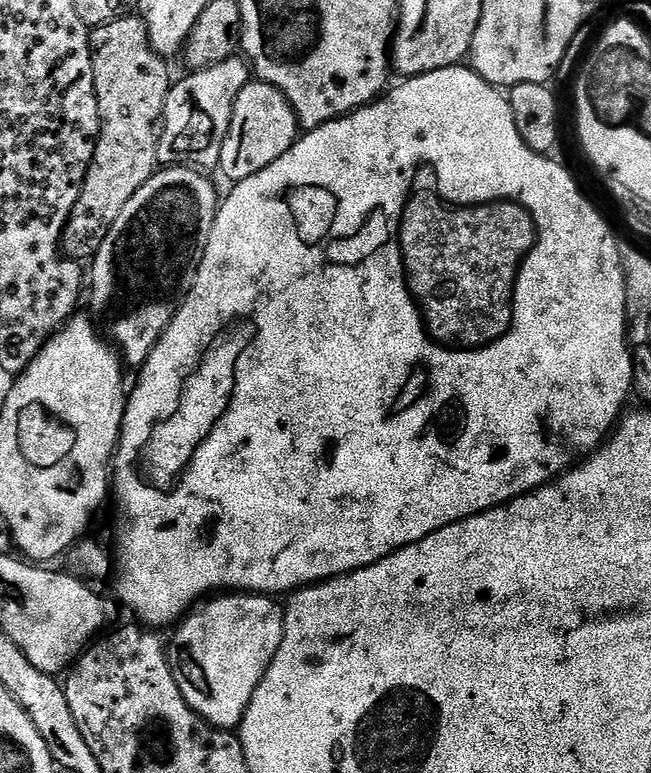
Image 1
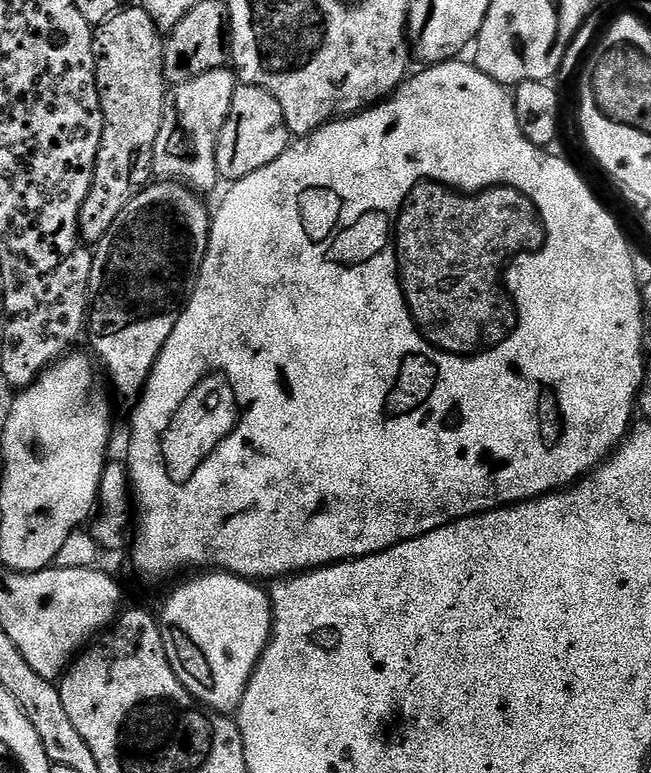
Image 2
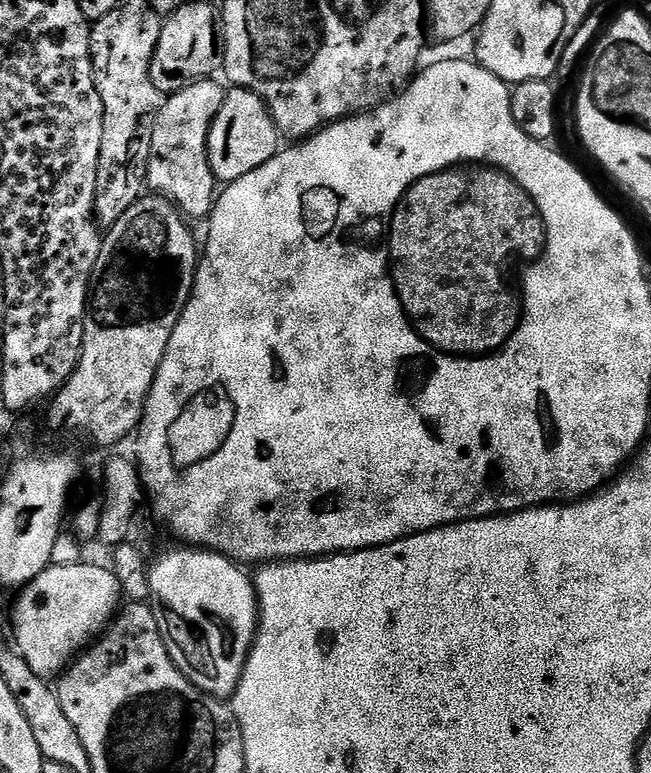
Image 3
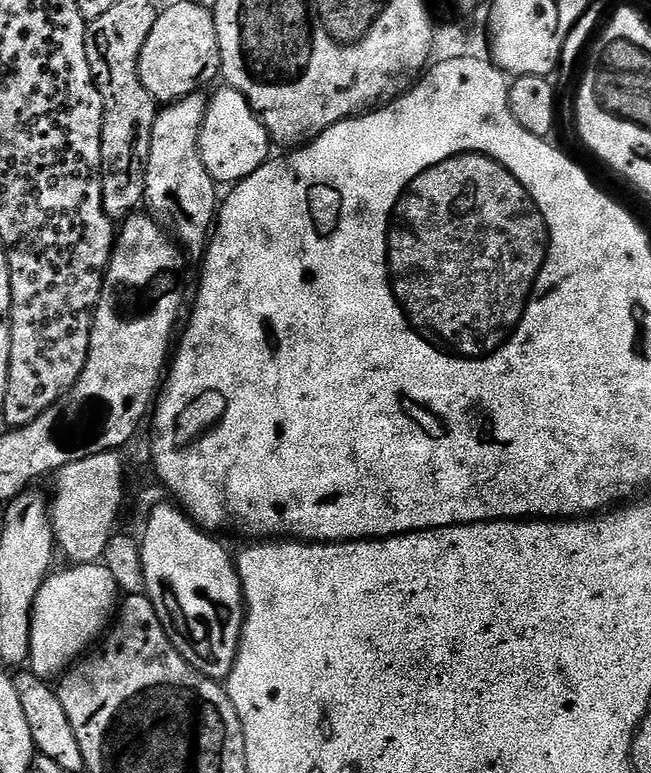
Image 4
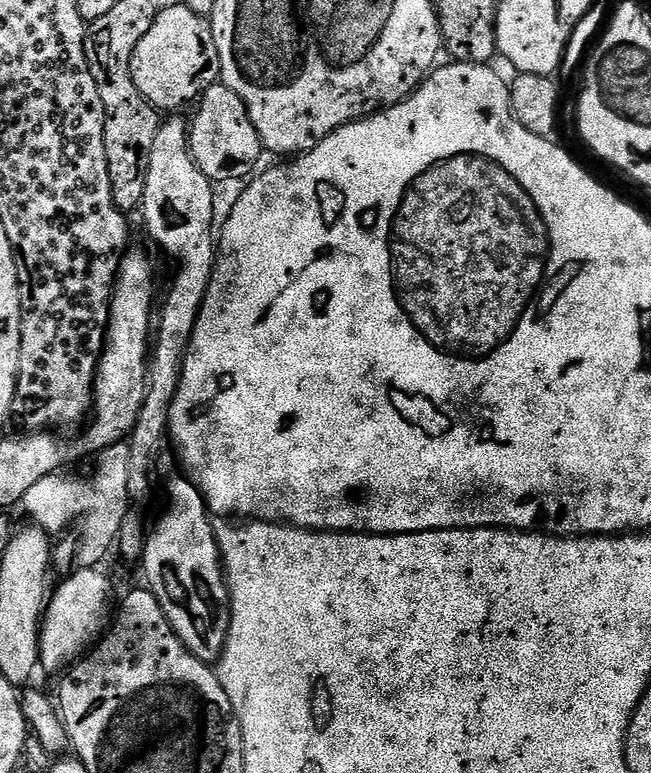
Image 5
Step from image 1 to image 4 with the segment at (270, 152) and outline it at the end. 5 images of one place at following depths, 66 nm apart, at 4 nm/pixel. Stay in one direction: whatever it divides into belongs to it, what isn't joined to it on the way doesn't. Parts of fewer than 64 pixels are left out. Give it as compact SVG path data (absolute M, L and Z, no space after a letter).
M221 86L208 100L208 109L200 127L200 157L217 185L235 186L270 159L270 137L264 124L238 90Z

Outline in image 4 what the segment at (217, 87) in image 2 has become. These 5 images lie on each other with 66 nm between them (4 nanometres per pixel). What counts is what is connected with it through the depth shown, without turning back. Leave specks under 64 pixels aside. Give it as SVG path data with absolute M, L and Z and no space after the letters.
M183 96L157 111L144 183L147 211L171 233L187 255L189 252L196 258L203 257L218 215L218 185L200 157L200 127L208 109L208 100L202 97Z

